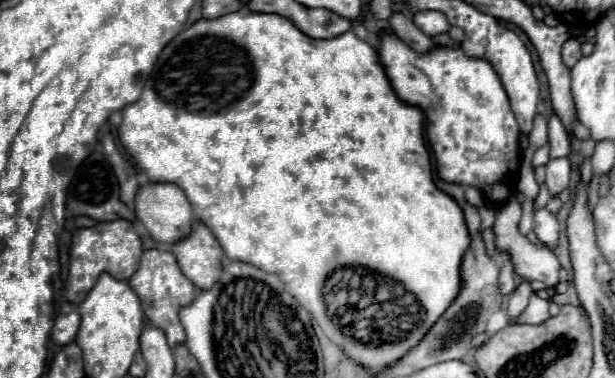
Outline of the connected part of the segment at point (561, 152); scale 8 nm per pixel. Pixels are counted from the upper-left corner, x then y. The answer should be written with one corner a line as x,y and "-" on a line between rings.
557,115
549,117
549,157
569,157
571,143

